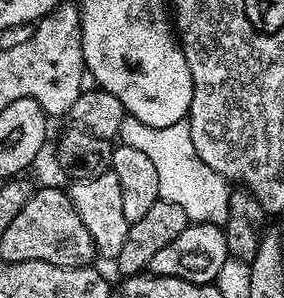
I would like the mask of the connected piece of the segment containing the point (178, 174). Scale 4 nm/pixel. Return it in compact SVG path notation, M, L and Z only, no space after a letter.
M126 116L120 122L117 139L128 146L136 146L148 154L152 166L156 166L156 178L160 178L160 197L168 202L176 202L184 210L187 221L196 224L225 225L228 218L228 198L232 188L228 181L212 166L208 166L196 154L196 146L190 141L190 126L186 120L172 126L153 128L144 126L135 116Z

